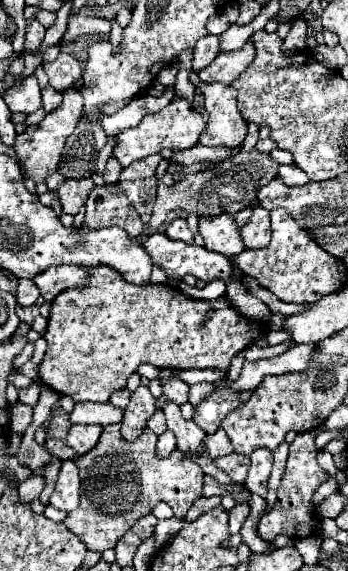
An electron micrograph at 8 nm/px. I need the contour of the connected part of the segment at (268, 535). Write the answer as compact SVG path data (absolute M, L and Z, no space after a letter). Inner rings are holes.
M298 433L290 445L286 473L284 473L280 487L278 487L278 501L272 507L272 511L260 519L258 535L264 541L272 541L276 535L288 535L292 539L314 535L318 531L320 521L316 515L316 505L312 503L312 495L314 495L316 487L322 485L326 479L328 479L328 473L316 461L314 437L310 433Z

